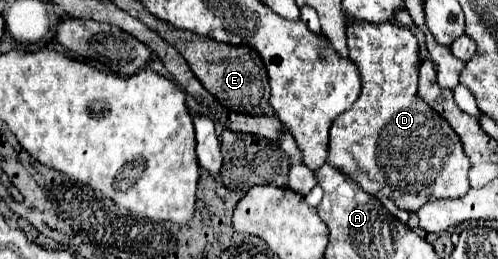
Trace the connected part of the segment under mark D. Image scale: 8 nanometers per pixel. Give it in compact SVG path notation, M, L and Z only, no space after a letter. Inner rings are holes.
M353 22L347 26L347 46L361 76L361 94L353 108L337 116L331 126L329 164L355 180L365 192L385 194L409 212L431 200L465 196L471 164L453 128L417 94L421 58L411 30L389 22ZM433 142L449 142L439 158ZM421 160L427 162L421 164Z

